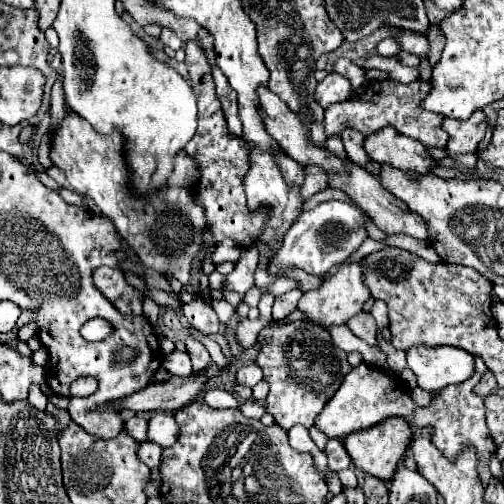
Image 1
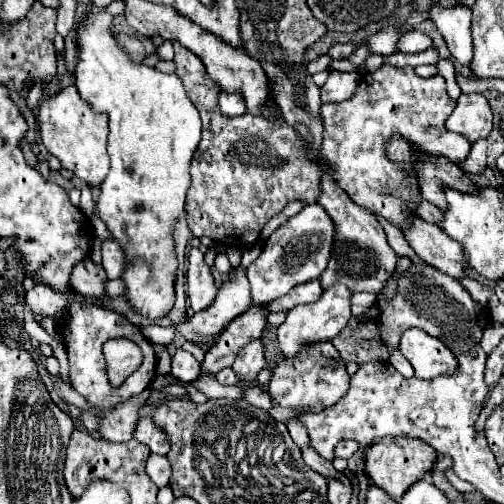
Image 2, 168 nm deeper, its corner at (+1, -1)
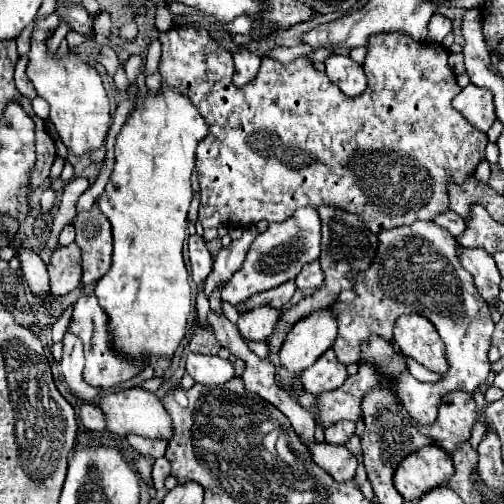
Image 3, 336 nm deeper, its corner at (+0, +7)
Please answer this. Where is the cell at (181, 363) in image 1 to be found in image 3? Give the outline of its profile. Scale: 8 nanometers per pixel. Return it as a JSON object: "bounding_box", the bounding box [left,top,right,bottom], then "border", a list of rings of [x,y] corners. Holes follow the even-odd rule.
{"bounding_box":[186,354,236,384],"border":[[[188,354],[186,372],[200,384],[224,384],[236,376],[230,360],[206,354]]]}

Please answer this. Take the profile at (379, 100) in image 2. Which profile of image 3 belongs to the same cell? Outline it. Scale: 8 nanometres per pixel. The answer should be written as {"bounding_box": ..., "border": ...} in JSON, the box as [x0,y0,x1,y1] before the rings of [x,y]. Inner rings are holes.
{"bounding_box":[158,22,488,240],"border":[[[190,22],[182,24],[182,26],[174,26],[168,32],[162,32],[158,36],[158,40],[162,42],[162,58],[160,58],[160,68],[158,68],[158,72],[162,76],[162,88],[176,90],[176,92],[184,94],[198,108],[198,112],[202,114],[202,118],[208,124],[208,134],[204,136],[204,140],[200,140],[200,146],[196,150],[196,170],[198,170],[198,180],[200,180],[198,218],[204,226],[204,240],[214,240],[218,236],[220,224],[246,228],[246,226],[254,226],[260,220],[280,222],[280,220],[286,220],[288,216],[292,216],[292,212],[296,212],[302,206],[318,208],[322,204],[328,204],[328,206],[334,206],[344,212],[352,212],[352,214],[360,216],[360,220],[374,234],[378,234],[382,230],[398,228],[404,224],[412,224],[416,220],[434,220],[440,212],[450,210],[448,208],[448,180],[452,180],[452,184],[462,184],[470,174],[474,174],[476,166],[484,160],[484,148],[488,144],[486,134],[476,130],[472,124],[468,124],[468,120],[460,112],[456,112],[450,104],[462,88],[456,82],[456,74],[448,66],[450,52],[442,44],[416,42],[410,36],[404,36],[404,32],[384,32],[384,34],[372,36],[372,40],[368,40],[368,44],[366,44],[366,58],[362,64],[366,78],[368,78],[368,88],[358,98],[348,98],[328,80],[326,74],[318,74],[312,68],[310,60],[304,56],[294,60],[288,66],[284,66],[272,58],[262,58],[262,66],[260,66],[258,76],[252,82],[248,82],[246,86],[238,88],[232,84],[232,76],[234,76],[232,54],[228,50],[224,50],[208,34],[208,30],[204,26],[190,24]]]}

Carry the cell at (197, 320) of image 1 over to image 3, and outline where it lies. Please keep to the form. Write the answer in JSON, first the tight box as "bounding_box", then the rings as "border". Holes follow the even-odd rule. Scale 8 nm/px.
{"bounding_box":[188,234,212,282],"border":[[[192,234],[188,238],[188,258],[190,258],[190,270],[194,282],[202,282],[212,272],[212,256],[204,244],[204,238],[198,234]]]}

